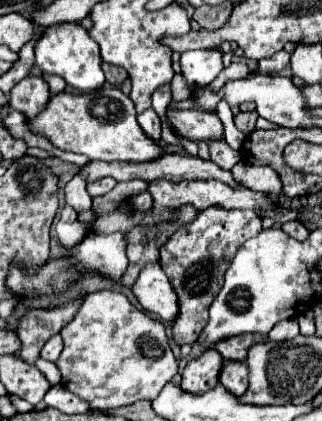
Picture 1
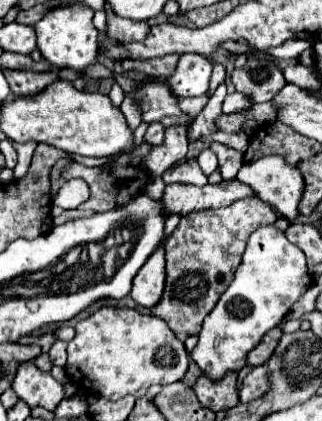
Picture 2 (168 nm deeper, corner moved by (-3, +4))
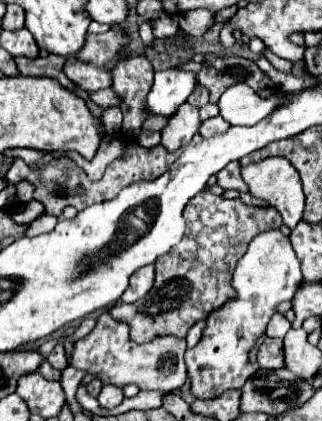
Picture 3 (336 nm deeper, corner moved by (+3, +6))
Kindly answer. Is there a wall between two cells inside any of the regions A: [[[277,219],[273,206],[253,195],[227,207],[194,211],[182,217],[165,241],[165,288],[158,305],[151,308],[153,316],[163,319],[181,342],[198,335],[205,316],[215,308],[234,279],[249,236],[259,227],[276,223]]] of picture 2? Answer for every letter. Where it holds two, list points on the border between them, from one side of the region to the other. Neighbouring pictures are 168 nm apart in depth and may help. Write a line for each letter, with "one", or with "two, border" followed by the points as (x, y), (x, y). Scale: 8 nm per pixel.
A: one

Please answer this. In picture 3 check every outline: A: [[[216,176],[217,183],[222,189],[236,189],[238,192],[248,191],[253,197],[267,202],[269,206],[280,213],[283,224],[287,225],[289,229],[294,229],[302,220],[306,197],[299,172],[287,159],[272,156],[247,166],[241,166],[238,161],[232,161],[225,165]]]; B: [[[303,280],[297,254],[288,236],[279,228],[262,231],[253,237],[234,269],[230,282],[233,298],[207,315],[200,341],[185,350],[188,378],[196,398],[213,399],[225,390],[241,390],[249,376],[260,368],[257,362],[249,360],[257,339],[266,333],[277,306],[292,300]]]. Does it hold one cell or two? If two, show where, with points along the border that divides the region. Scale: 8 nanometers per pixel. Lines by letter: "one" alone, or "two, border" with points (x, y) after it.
A: two, border (242, 166), (239, 169), (239, 174), (247, 190)
B: one

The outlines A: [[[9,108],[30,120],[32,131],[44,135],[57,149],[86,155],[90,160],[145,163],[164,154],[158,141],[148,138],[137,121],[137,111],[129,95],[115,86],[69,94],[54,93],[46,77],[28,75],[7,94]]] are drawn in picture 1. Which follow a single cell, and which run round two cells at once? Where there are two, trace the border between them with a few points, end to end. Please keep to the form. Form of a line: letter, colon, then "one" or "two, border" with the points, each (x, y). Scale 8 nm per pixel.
A: two, border (54, 93), (41, 112), (30, 120)

